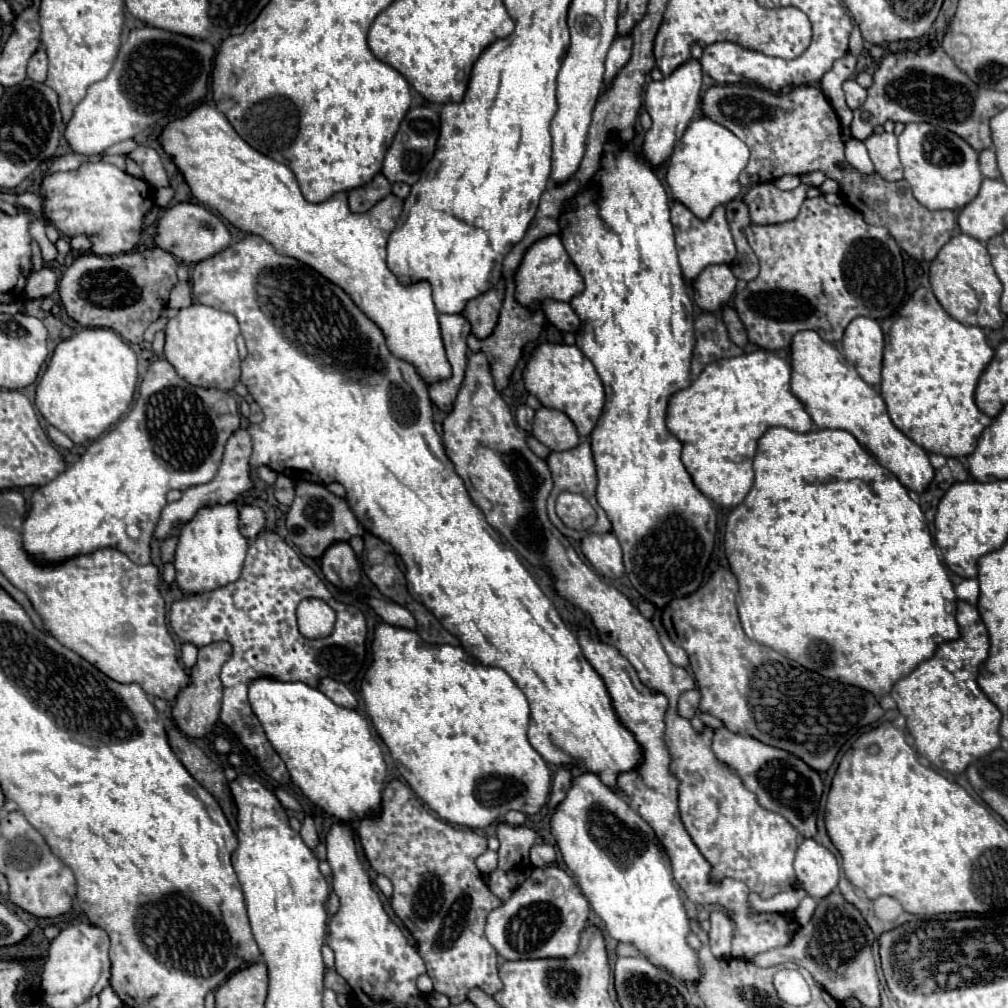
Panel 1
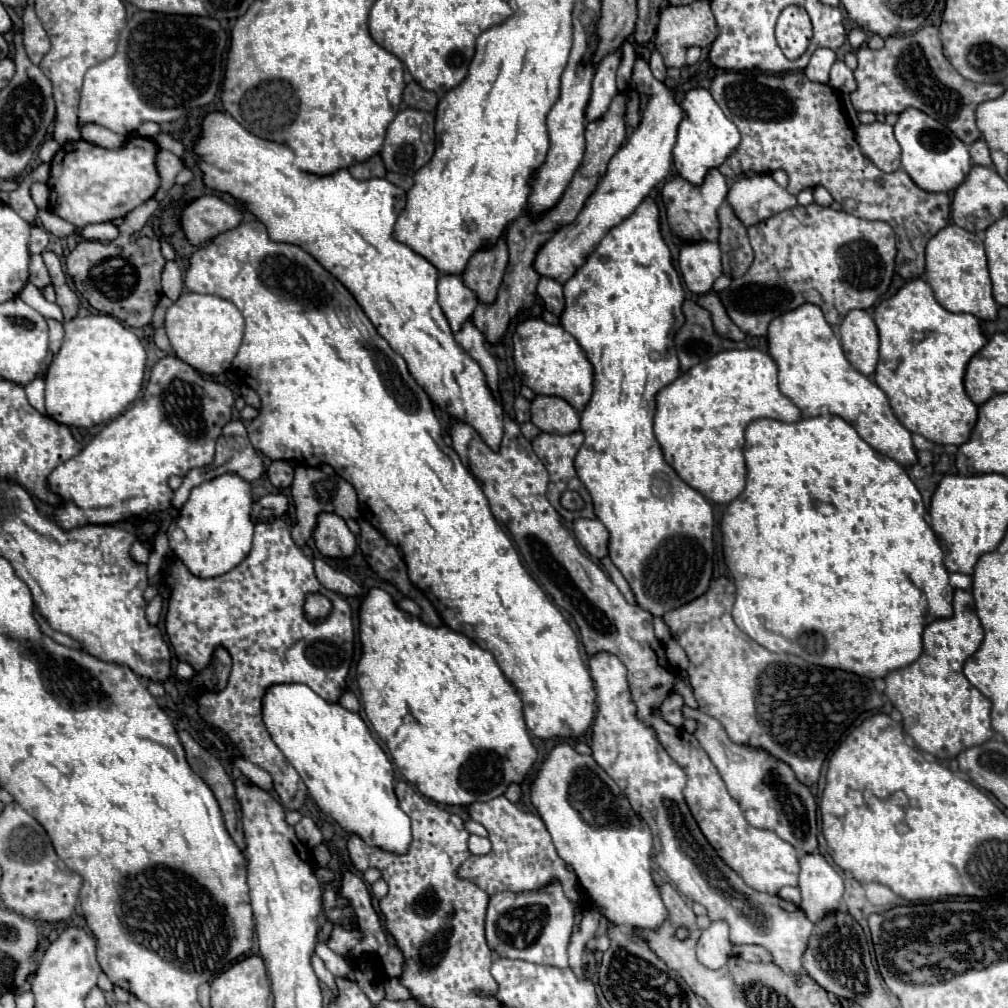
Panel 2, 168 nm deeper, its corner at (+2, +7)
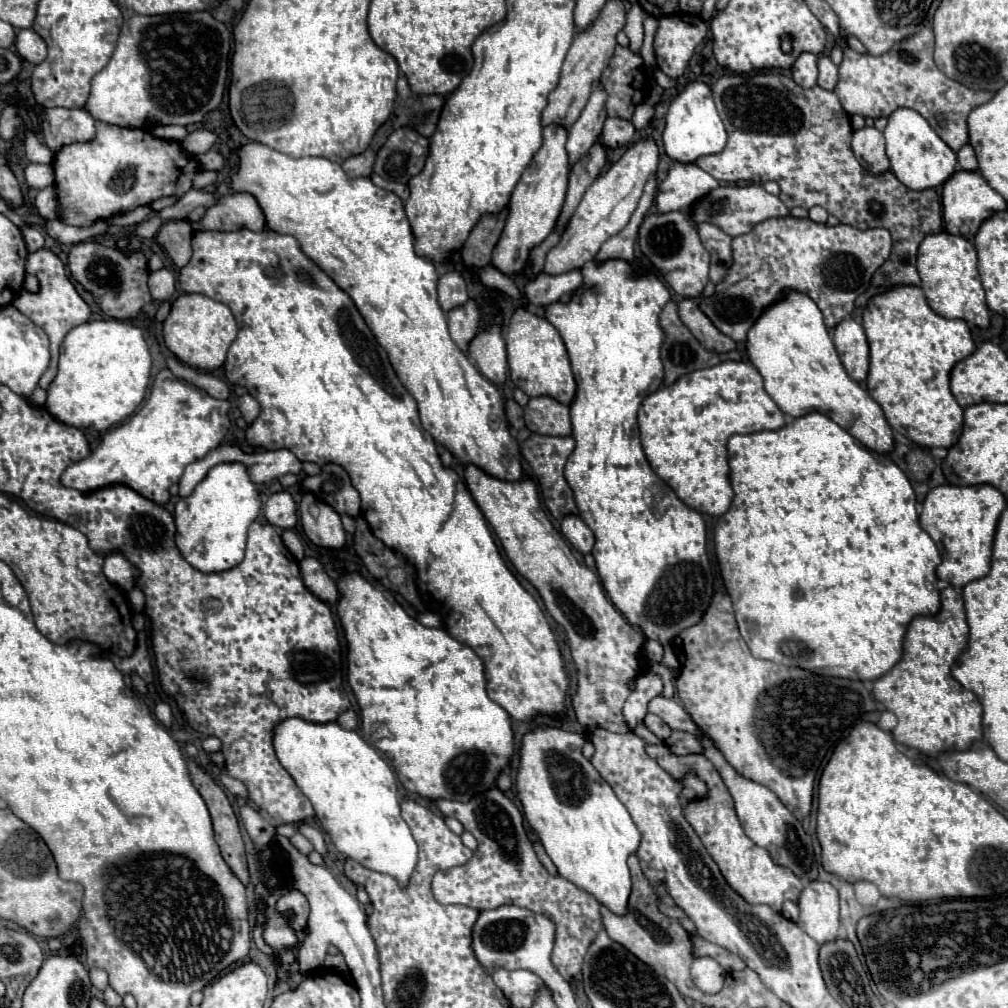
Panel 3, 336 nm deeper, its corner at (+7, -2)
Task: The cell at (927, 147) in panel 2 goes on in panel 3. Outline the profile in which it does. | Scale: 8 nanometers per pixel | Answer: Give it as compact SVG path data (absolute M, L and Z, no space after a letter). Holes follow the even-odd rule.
M897 109L889 115L889 123L885 127L887 155L891 161L891 171L895 177L913 191L937 189L941 187L957 167L955 151L939 139L939 135L931 129L931 125L913 109Z

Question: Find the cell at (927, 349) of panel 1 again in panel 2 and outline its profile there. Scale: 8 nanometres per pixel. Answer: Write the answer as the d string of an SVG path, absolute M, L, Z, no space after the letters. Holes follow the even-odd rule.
M914 278L906 282L892 298L882 300L874 308L874 322L880 334L880 360L874 380L886 392L896 418L910 432L920 434L934 444L964 444L978 418L978 406L964 392L966 364L986 344L978 318L972 314L948 312L934 300L932 288L922 278Z

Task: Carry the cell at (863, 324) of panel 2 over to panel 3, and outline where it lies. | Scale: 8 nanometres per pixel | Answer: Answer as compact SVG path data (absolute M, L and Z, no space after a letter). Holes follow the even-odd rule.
M843 319L833 333L833 343L851 379L865 381L869 373L869 343L865 331L853 319Z

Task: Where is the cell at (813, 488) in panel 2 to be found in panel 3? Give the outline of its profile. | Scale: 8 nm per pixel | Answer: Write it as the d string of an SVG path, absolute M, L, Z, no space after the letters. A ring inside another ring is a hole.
M809 413L799 419L789 421L785 427L777 431L759 431L749 435L733 435L727 443L729 451L729 467L731 467L731 485L735 491L733 503L725 515L719 517L713 534L715 553L719 559L723 583L733 601L735 619L751 649L753 657L767 659L773 663L801 667L813 671L817 675L827 677L845 677L855 681L875 681L885 675L893 665L897 665L903 657L903 637L907 633L909 623L919 615L937 615L941 609L941 595L937 589L937 567L941 563L941 553L933 539L921 529L917 517L917 501L911 483L905 473L891 462L888 456L879 455L863 447L851 437L845 429L841 429L835 421L831 421L823 413Z

